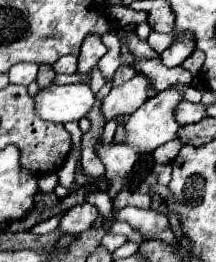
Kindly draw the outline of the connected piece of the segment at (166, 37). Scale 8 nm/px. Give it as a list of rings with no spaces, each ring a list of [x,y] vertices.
[[[151,31],[147,42],[157,53],[163,53],[165,49],[169,49],[169,47],[175,43],[175,37],[172,37],[169,33]]]

